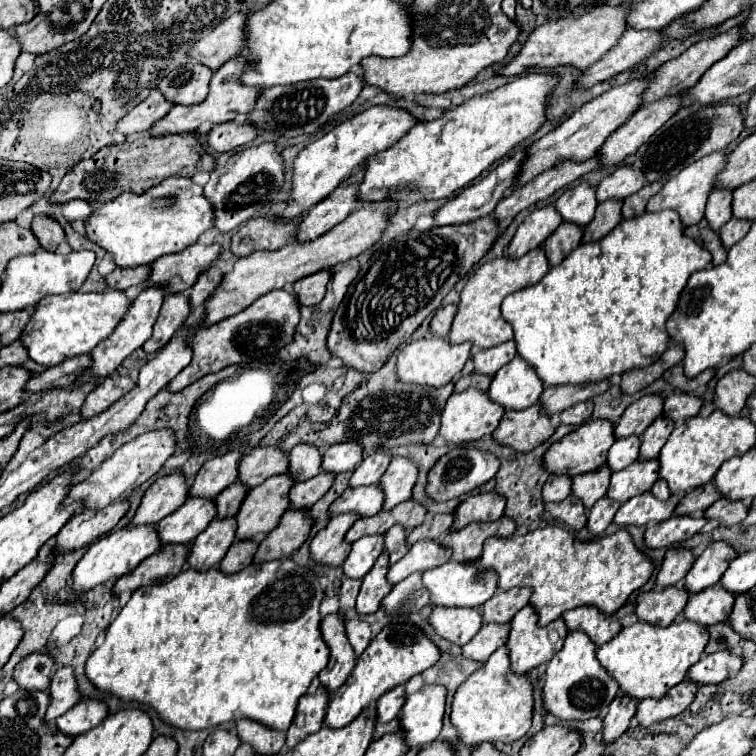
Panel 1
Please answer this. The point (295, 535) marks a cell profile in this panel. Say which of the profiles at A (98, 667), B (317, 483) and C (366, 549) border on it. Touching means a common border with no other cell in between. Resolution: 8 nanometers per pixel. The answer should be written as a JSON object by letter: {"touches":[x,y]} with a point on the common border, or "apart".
{"A":{"touches":[272,559]},"B":{"touches":[298,508]},"C":"apart"}

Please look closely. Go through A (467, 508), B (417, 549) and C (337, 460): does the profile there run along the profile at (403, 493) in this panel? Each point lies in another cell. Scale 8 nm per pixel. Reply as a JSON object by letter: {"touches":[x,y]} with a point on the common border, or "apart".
{"A":"apart","B":"apart","C":"apart"}

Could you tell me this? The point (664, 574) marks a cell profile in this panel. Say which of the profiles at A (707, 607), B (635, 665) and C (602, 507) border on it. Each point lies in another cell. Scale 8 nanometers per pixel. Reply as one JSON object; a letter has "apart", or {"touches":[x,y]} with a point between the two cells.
{"A":"apart","B":"apart","C":"apart"}

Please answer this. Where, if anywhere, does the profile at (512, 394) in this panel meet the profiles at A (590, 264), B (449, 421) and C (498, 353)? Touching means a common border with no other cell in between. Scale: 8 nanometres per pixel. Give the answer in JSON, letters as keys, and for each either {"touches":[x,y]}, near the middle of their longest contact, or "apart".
{"A":{"touches":[534,369]},"B":{"touches":[495,401]},"C":{"touches":[505,363]}}

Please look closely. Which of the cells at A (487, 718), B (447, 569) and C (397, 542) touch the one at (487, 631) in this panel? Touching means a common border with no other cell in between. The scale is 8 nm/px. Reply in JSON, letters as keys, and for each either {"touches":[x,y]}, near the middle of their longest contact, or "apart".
{"A":{"touches":[494,651]},"B":"apart","C":"apart"}

